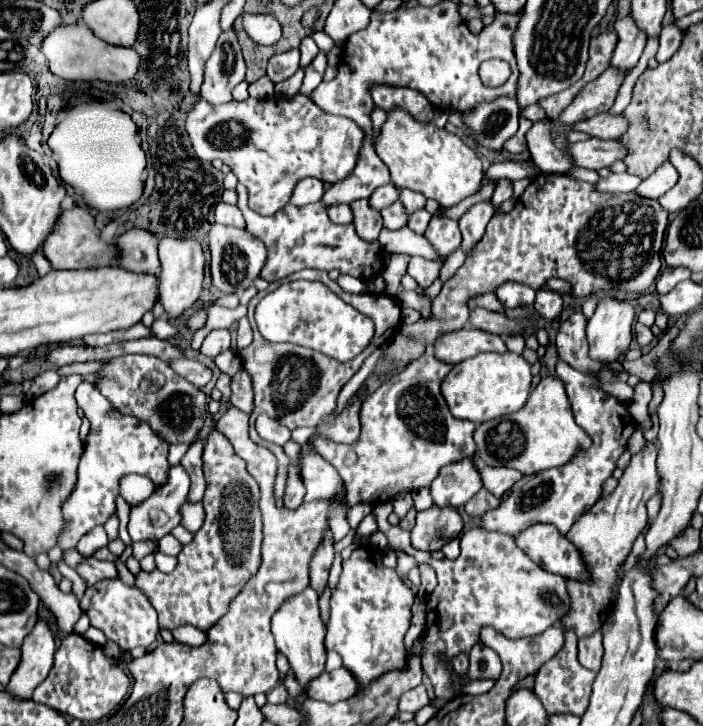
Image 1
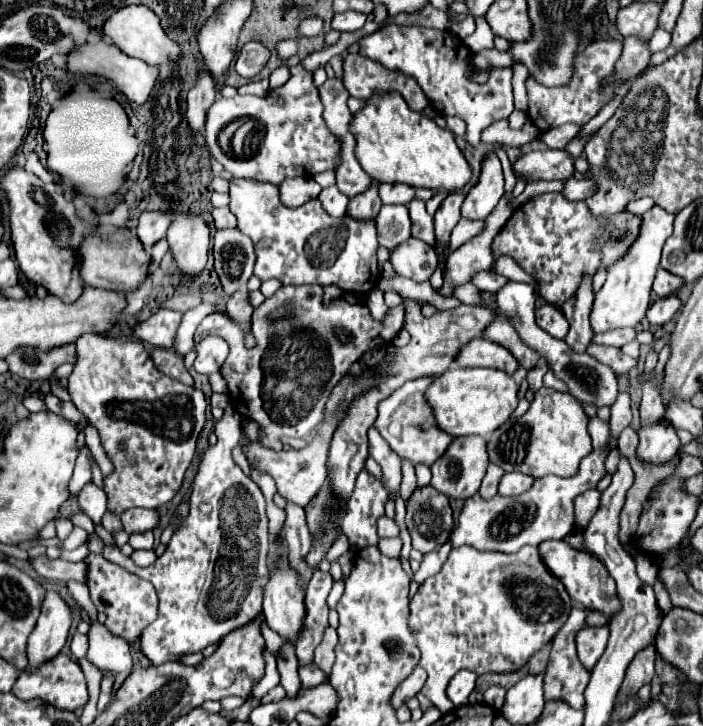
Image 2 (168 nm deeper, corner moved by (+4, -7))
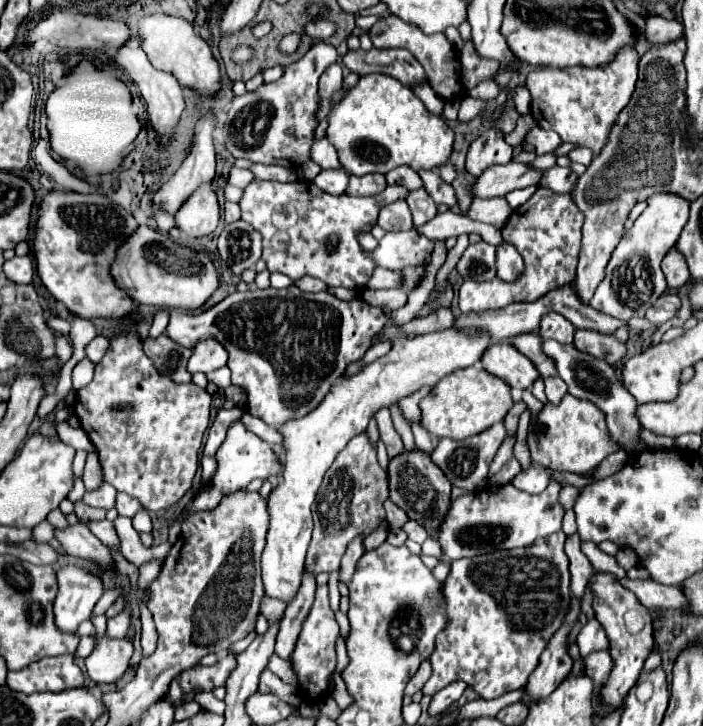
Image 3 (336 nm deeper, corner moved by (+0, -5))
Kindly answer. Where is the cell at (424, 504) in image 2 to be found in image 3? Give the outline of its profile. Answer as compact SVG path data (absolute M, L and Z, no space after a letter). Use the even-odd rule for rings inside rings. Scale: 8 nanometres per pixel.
M420 451L402 453L400 457L394 457L388 465L390 473L390 499L406 511L410 519L420 523L428 533L434 533L442 527L442 521L446 519L450 511L450 481L446 481L446 475L434 467L428 455Z

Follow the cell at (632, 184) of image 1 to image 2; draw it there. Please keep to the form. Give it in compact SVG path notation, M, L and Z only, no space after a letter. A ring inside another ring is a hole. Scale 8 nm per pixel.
M566 179L564 181L564 189L562 189L562 195L570 201L584 201L586 197L590 197L594 193L594 183L588 181L588 179Z

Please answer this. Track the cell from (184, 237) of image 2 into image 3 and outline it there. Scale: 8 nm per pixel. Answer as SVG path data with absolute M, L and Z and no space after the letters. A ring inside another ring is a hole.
M212 181L200 185L198 191L182 205L176 215L176 227L188 237L206 237L218 227L220 207Z

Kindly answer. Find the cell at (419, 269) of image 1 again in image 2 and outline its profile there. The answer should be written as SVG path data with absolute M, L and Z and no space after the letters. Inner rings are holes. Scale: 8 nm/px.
M410 237L406 239L406 243L390 249L390 263L402 277L408 277L412 281L428 281L438 267L438 253L434 245Z

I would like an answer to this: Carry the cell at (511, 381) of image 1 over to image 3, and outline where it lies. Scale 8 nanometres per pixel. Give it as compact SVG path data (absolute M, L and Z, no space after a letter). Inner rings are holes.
M472 365L466 369L456 369L450 377L438 381L438 385L434 385L432 391L420 401L422 425L432 437L462 441L486 431L494 423L500 423L512 405L514 399L510 395L510 385L500 381L496 375L490 375L480 365Z

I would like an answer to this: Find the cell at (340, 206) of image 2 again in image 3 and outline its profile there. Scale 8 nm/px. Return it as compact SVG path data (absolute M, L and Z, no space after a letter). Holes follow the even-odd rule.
M326 169L326 171L320 171L320 175L316 175L314 183L322 191L326 191L334 197L340 197L340 195L346 193L346 187L348 187L348 173L344 169L340 169L340 171Z

